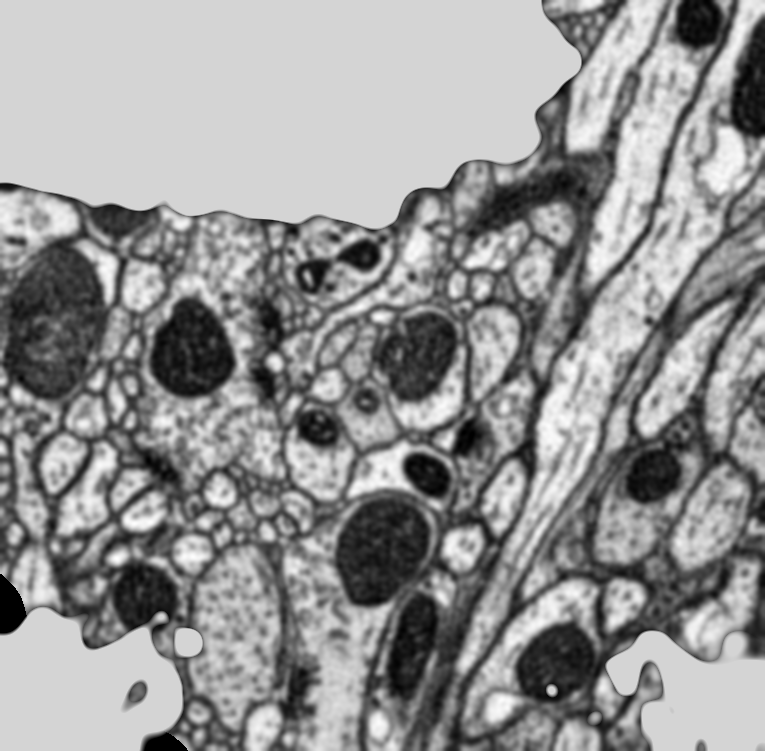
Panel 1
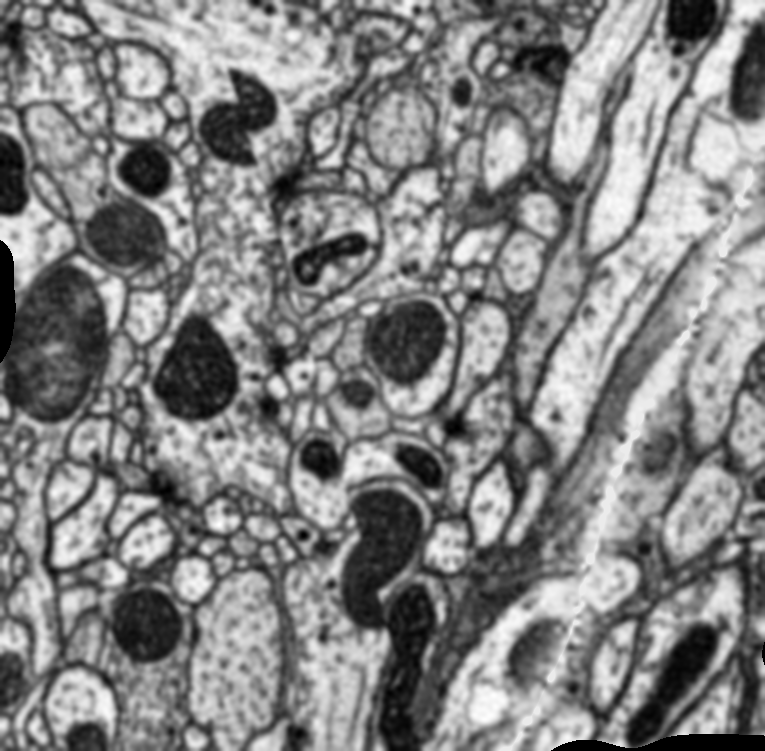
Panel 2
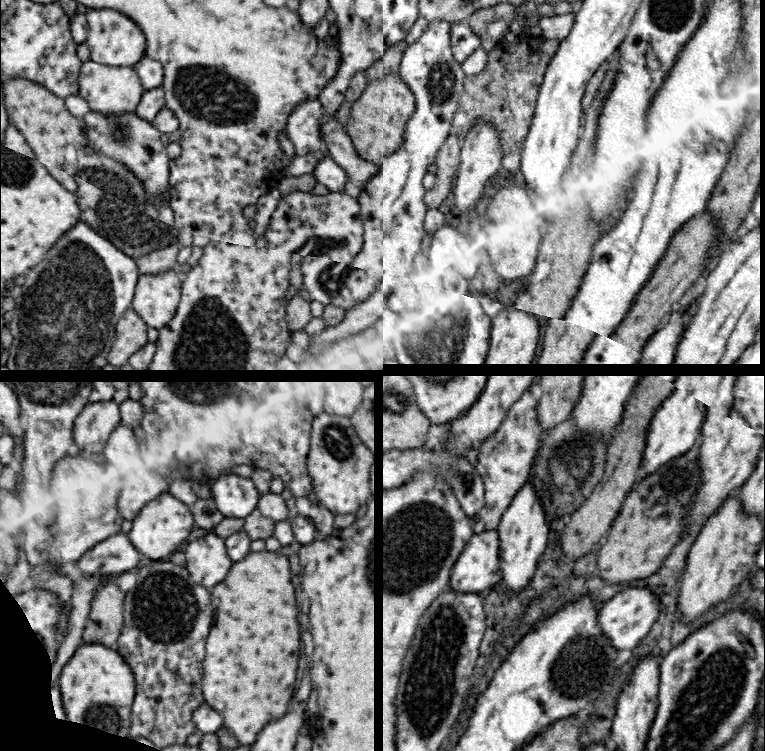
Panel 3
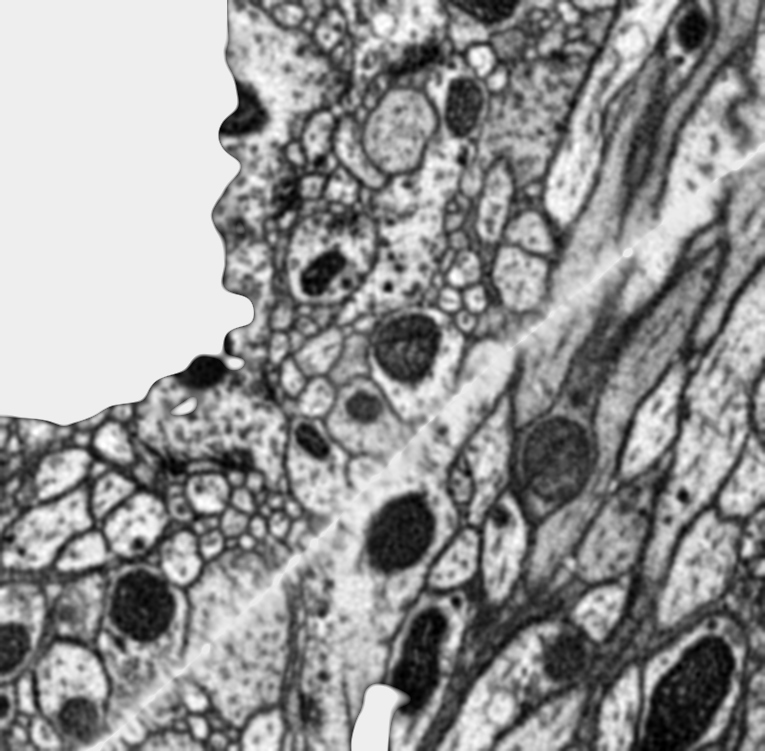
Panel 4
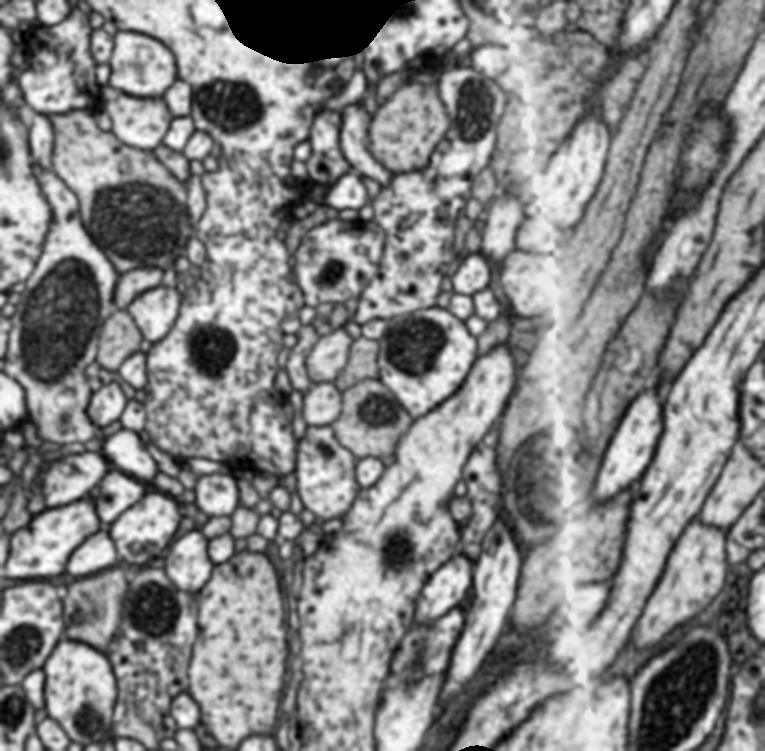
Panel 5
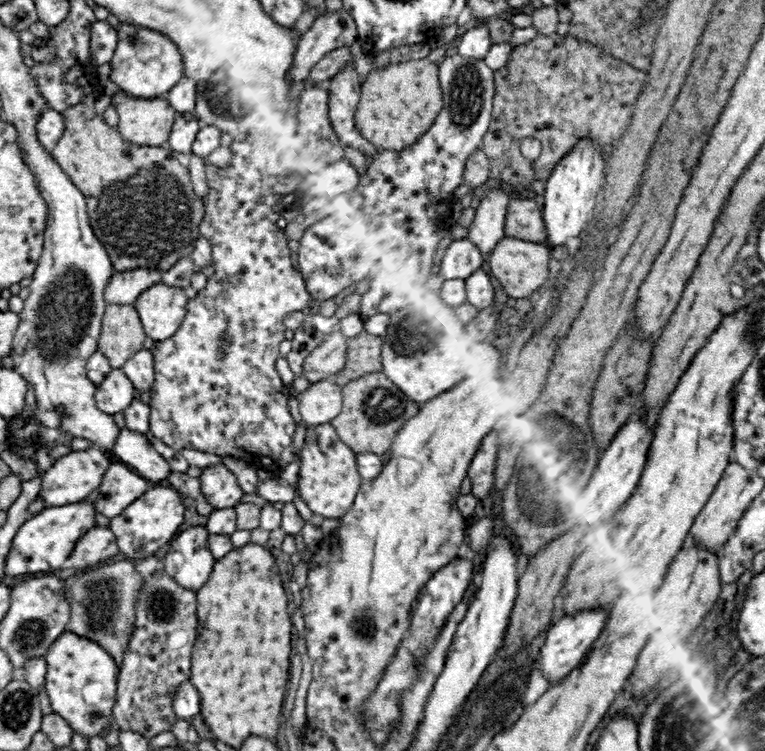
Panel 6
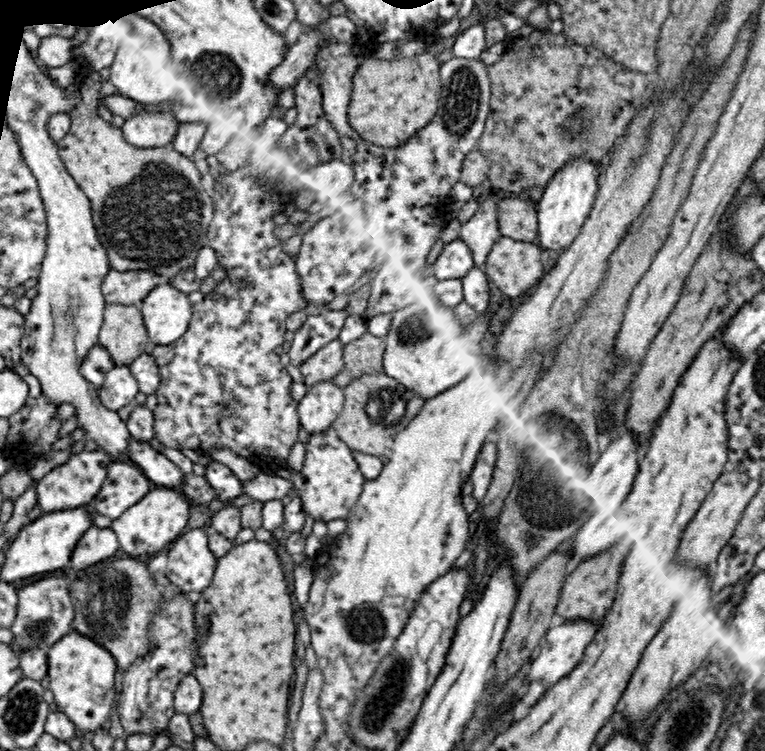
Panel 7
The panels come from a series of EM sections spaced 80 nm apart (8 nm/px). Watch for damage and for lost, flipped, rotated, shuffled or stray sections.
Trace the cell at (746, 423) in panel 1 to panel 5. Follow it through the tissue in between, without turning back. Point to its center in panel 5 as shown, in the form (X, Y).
(742, 479)

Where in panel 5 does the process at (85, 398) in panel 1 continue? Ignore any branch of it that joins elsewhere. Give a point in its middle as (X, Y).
(108, 404)

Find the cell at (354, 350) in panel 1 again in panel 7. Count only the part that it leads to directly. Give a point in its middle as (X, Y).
(364, 356)

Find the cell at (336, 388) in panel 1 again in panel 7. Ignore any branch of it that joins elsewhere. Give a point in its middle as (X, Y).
(318, 410)

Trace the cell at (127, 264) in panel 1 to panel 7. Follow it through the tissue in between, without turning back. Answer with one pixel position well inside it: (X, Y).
(168, 311)

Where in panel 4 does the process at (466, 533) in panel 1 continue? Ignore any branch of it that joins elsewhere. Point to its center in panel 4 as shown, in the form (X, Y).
(459, 562)

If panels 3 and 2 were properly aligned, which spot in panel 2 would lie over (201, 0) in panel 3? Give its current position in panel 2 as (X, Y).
(217, 1)

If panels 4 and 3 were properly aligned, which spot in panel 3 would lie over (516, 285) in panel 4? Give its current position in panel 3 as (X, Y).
(507, 251)

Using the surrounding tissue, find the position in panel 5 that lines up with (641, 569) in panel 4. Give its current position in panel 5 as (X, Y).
(631, 565)

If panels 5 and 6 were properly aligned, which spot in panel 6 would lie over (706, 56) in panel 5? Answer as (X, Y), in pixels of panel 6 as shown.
(703, 60)

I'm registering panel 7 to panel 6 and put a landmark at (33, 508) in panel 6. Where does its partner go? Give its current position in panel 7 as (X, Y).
(36, 508)

